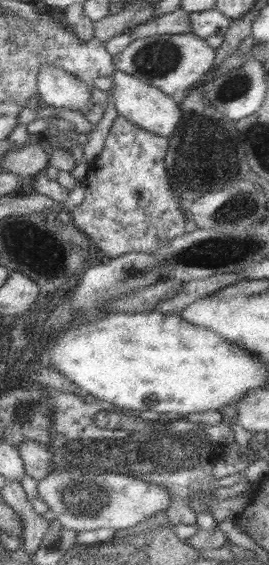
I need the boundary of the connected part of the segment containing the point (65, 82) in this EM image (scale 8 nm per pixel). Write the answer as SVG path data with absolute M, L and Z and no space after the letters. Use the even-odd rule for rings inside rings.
M41 64L36 86L38 103L43 106L84 113L90 100L88 84L53 64Z

